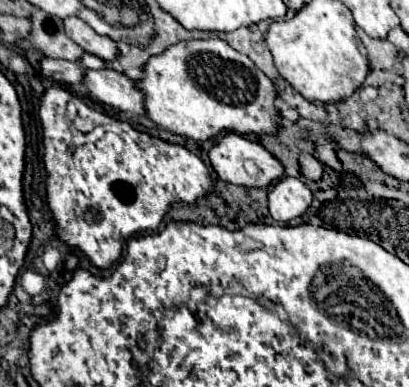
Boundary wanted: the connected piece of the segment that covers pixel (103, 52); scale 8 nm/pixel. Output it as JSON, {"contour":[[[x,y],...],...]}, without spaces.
{"contour":[[[69,16],[63,20],[65,24],[65,34],[79,44],[85,52],[99,56],[101,60],[115,60],[117,58],[117,42],[109,36],[101,36],[97,34],[89,24],[85,24],[81,18],[77,16]]]}

